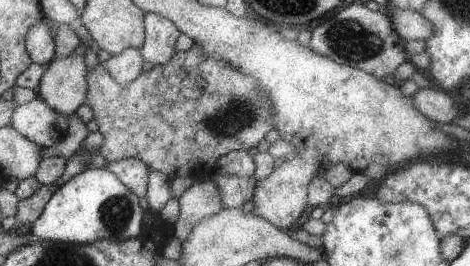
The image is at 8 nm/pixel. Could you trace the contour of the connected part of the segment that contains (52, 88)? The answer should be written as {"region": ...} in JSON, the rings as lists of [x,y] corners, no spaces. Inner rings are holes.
{"region":[[[81,43],[69,58],[53,59],[45,68],[36,88],[38,97],[66,118],[76,113],[86,100],[86,47]]]}

